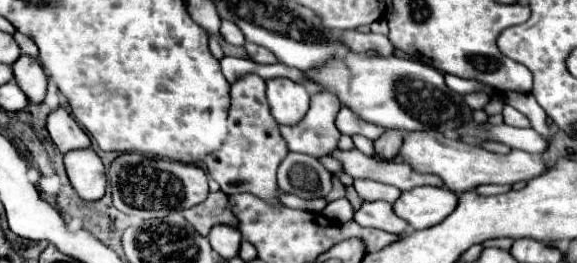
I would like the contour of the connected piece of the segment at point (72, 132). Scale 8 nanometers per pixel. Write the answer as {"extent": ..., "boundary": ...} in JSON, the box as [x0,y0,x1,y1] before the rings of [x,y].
{"extent":[46,108,90,154],"boundary":[[[58,108],[50,112],[46,128],[50,132],[50,138],[54,140],[54,144],[58,146],[62,154],[90,146],[88,134],[78,126],[78,122],[70,116],[66,108]]]}

